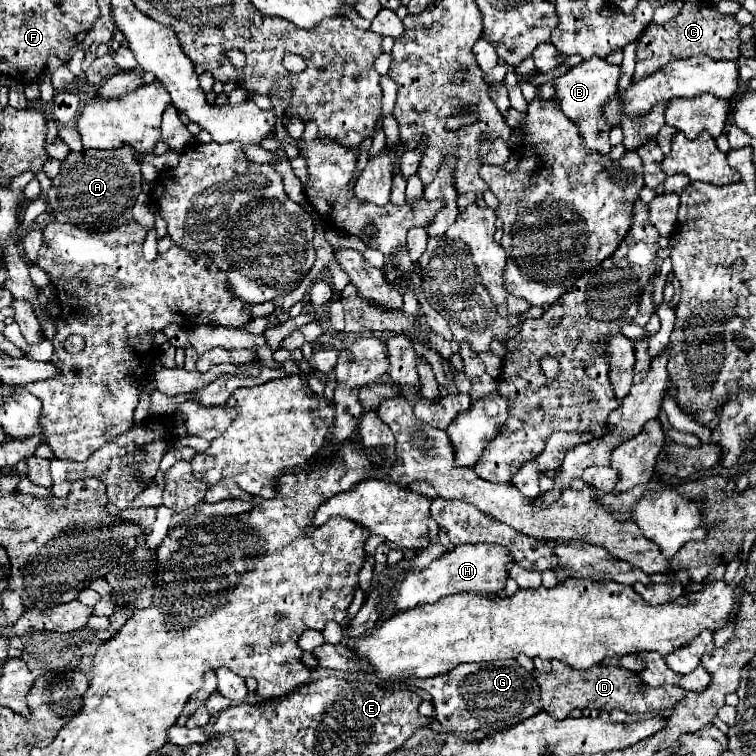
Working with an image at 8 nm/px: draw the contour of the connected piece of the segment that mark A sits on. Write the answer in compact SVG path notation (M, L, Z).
M122 146L120 150L70 150L60 166L58 176L52 180L52 186L48 190L48 204L58 222L70 222L88 232L104 232L120 228L124 222L132 220L132 206L140 194L140 186L140 164L132 158L132 150L128 150L128 146Z

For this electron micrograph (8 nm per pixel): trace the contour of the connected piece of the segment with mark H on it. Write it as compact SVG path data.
M462 544L456 546L452 552L442 554L440 558L432 560L426 568L412 568L408 570L406 578L400 584L396 596L396 608L408 610L416 604L432 604L444 596L472 592L472 594L494 594L504 588L508 578L508 564L512 562L510 552L498 544Z

